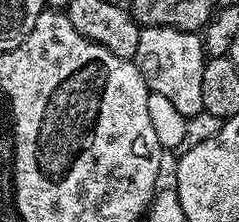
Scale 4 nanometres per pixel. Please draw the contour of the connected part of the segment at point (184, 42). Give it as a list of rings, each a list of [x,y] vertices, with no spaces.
[[[144,27],[137,37],[137,53],[133,60],[150,93],[161,93],[185,118],[191,119],[203,110],[201,77],[205,52],[202,38],[196,32],[176,27]]]

